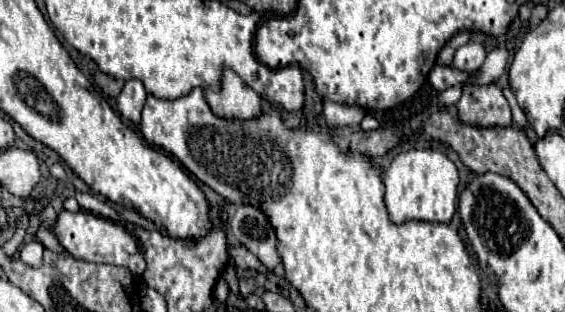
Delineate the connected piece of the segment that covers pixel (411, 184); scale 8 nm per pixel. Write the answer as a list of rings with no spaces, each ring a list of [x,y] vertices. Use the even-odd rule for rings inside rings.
[[[403,150],[399,152],[383,176],[385,206],[393,224],[405,224],[409,220],[443,222],[449,224],[457,208],[457,184],[459,174],[455,164],[437,150]]]

